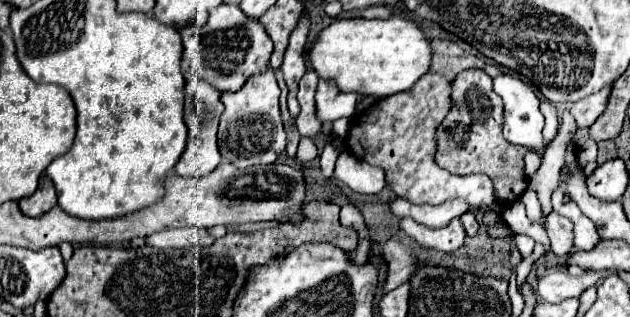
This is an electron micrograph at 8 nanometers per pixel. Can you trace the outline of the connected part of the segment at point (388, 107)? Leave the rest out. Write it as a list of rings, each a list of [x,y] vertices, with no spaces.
[[[423,75],[411,91],[379,99],[359,117],[353,117],[353,129],[347,135],[347,149],[385,171],[387,183],[393,191],[411,201],[439,205],[451,199],[463,199],[475,209],[503,209],[503,203],[495,199],[495,189],[487,175],[451,175],[449,171],[435,165],[435,127],[443,121],[451,107],[451,83],[441,75]]]

